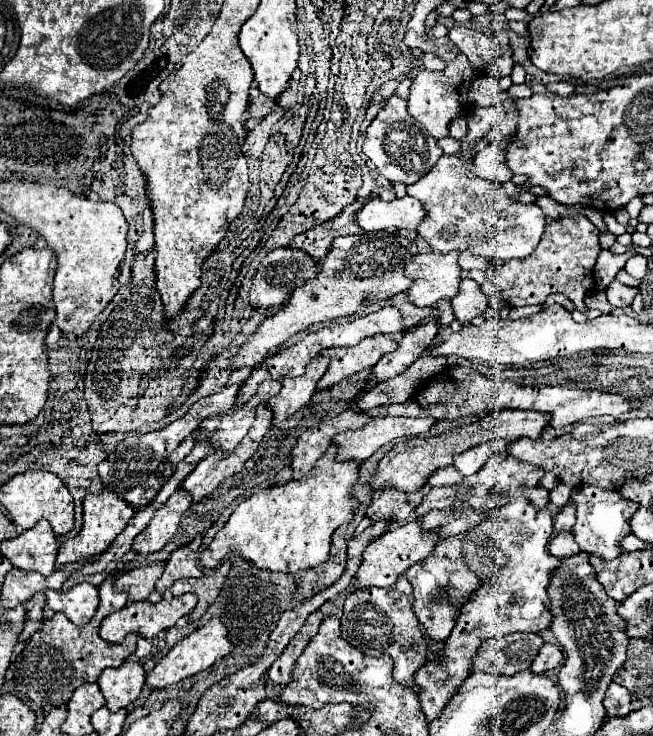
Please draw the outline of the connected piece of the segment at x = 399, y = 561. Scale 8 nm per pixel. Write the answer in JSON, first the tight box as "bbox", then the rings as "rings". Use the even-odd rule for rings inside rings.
{"bbox":[356,521,434,587],"rings":[[[410,521],[406,527],[400,527],[398,531],[384,533],[364,549],[362,565],[356,573],[358,585],[360,587],[372,587],[372,585],[390,587],[390,585],[394,585],[394,581],[400,575],[404,575],[404,571],[408,567],[412,567],[414,563],[426,559],[432,549],[434,549],[434,537],[430,537],[430,533],[422,533],[420,521]]]}

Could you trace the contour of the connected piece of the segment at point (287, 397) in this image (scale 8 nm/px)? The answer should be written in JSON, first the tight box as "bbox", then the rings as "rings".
{"bbox":[266,353,330,425],"rings":[[[318,353],[316,357],[310,359],[310,363],[306,365],[306,371],[300,377],[286,377],[282,381],[280,393],[266,401],[270,405],[270,409],[274,411],[274,421],[272,421],[274,425],[284,421],[292,413],[296,413],[302,405],[306,405],[310,401],[312,393],[316,391],[318,379],[328,369],[328,363],[330,363],[330,357]]]}

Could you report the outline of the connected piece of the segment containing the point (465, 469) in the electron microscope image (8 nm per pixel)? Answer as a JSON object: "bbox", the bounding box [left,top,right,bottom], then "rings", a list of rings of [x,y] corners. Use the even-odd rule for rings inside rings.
{"bbox":[452,439,506,475],"rings":[[[498,439],[496,441],[486,441],[486,443],[480,443],[478,447],[472,447],[464,453],[460,453],[460,455],[454,455],[452,467],[458,469],[462,475],[472,475],[482,467],[482,463],[488,457],[492,457],[496,453],[504,453],[504,451],[506,451],[504,441],[498,441]]]}

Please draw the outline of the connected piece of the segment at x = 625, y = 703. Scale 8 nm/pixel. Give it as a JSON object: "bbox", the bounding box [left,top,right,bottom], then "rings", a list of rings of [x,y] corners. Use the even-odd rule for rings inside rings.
{"bbox":[604,683,632,717],"rings":[[[612,683],[612,685],[608,687],[608,691],[606,691],[604,707],[606,707],[606,711],[608,711],[610,717],[626,717],[626,715],[632,711],[628,689]]]}

